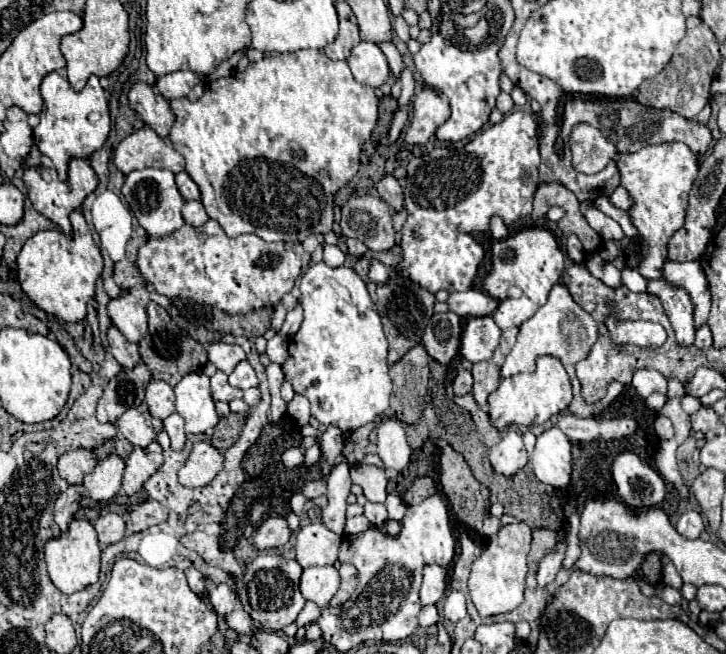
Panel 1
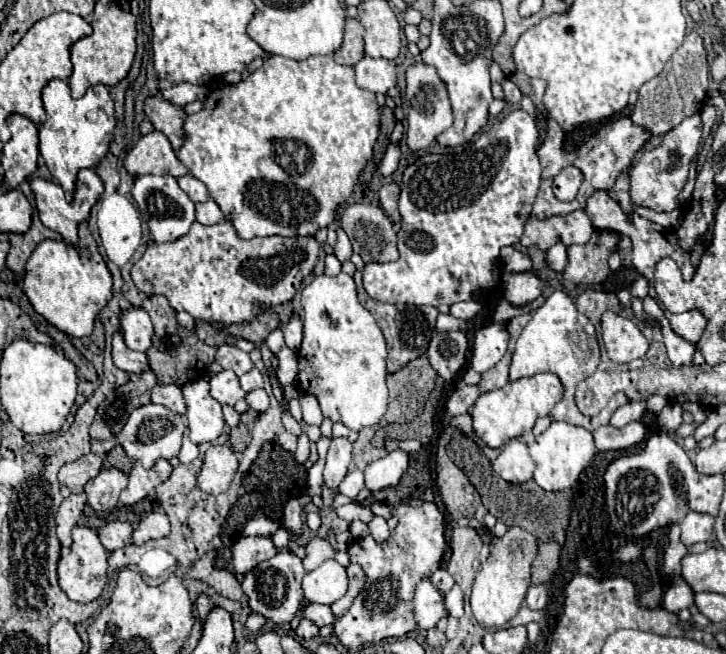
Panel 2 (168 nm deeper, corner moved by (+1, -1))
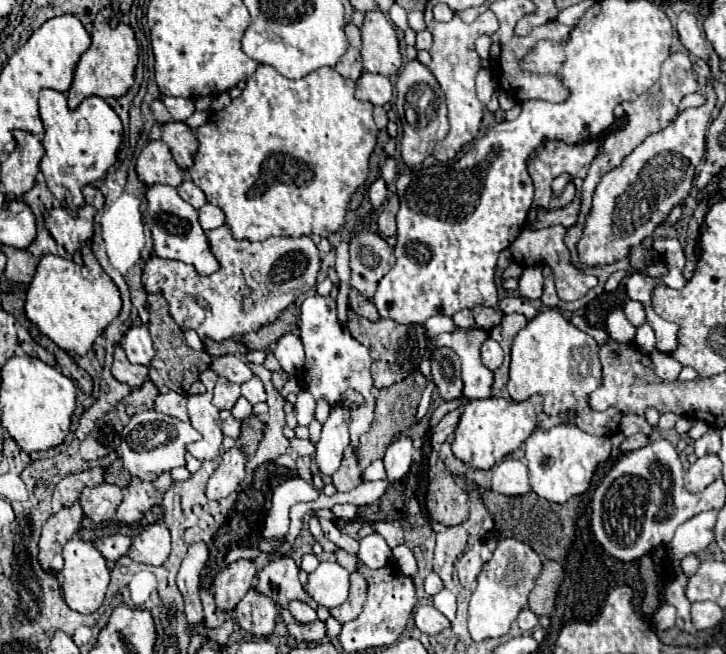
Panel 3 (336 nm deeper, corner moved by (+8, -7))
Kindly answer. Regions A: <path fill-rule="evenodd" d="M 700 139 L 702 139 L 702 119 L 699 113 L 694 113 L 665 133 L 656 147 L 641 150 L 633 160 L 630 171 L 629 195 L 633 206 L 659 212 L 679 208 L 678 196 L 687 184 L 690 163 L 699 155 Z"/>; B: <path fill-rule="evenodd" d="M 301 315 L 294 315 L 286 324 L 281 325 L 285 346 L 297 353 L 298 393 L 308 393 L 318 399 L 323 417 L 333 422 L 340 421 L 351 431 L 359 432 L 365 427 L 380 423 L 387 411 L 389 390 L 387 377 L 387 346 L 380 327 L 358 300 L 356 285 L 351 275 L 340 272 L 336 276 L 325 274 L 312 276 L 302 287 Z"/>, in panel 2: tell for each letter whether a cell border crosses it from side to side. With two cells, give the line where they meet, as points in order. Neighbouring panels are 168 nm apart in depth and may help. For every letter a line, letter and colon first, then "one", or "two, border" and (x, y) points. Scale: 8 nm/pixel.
A: one
B: two, border (301, 314), (302, 337), (297, 352)

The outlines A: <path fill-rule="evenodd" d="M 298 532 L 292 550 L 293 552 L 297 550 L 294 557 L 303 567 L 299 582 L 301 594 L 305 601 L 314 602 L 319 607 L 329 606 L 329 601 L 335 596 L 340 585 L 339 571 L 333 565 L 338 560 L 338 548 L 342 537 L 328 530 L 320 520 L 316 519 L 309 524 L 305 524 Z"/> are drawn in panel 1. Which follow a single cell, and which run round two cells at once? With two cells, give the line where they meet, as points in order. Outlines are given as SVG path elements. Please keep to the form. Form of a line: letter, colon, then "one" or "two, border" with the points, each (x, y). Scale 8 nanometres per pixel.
A: two, border (332, 565), (308, 565), (303, 568)

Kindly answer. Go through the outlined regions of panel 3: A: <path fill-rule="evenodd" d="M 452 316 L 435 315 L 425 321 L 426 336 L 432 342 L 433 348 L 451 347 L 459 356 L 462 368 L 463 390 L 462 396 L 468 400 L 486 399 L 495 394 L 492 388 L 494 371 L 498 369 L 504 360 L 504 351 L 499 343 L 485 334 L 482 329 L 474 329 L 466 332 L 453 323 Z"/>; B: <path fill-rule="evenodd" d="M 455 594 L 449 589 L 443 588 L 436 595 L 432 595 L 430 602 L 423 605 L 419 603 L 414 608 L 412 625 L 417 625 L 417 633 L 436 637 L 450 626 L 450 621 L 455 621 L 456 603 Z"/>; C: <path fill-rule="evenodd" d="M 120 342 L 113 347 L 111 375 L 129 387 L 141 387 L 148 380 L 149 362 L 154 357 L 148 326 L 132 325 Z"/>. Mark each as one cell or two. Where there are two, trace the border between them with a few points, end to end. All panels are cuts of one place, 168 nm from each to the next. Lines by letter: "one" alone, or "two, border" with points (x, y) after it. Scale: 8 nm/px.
A: two, border (488, 336), (480, 345), (479, 357), (480, 361), (493, 371)
B: two, border (430, 601), (439, 611), (449, 621)
C: two, border (120, 343), (124, 354), (133, 363), (145, 364), (147, 366)

